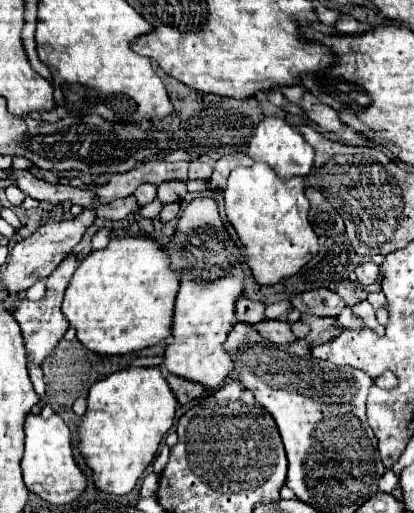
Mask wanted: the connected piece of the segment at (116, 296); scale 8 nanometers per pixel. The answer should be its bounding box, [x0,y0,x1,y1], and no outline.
[63,237,179,355]

